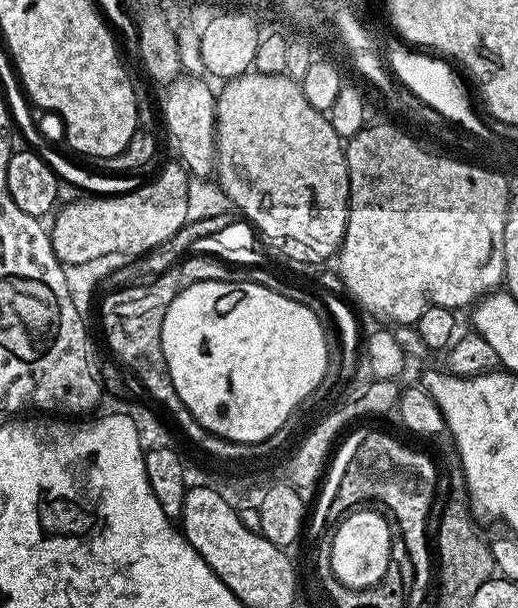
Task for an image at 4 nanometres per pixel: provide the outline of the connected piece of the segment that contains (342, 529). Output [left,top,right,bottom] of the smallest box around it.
[328,508,392,589]

